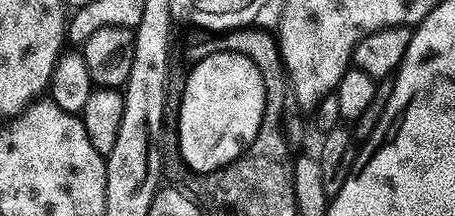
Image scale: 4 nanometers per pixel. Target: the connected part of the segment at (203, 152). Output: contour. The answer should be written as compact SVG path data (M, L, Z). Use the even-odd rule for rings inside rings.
M220 52L214 53L213 56L205 59L197 59L191 64L192 72L183 80L184 82L184 96L181 98L181 107L178 120L178 132L180 131L180 147L178 143L178 155L183 160L184 166L190 170L197 170L199 172L209 172L210 170L218 170L220 167L226 166L230 162L234 162L237 158L244 154L249 143L255 141L255 135L259 133L259 125L262 123L263 113L263 81L262 73L259 72L253 61L248 57L244 57L242 53L238 52Z

